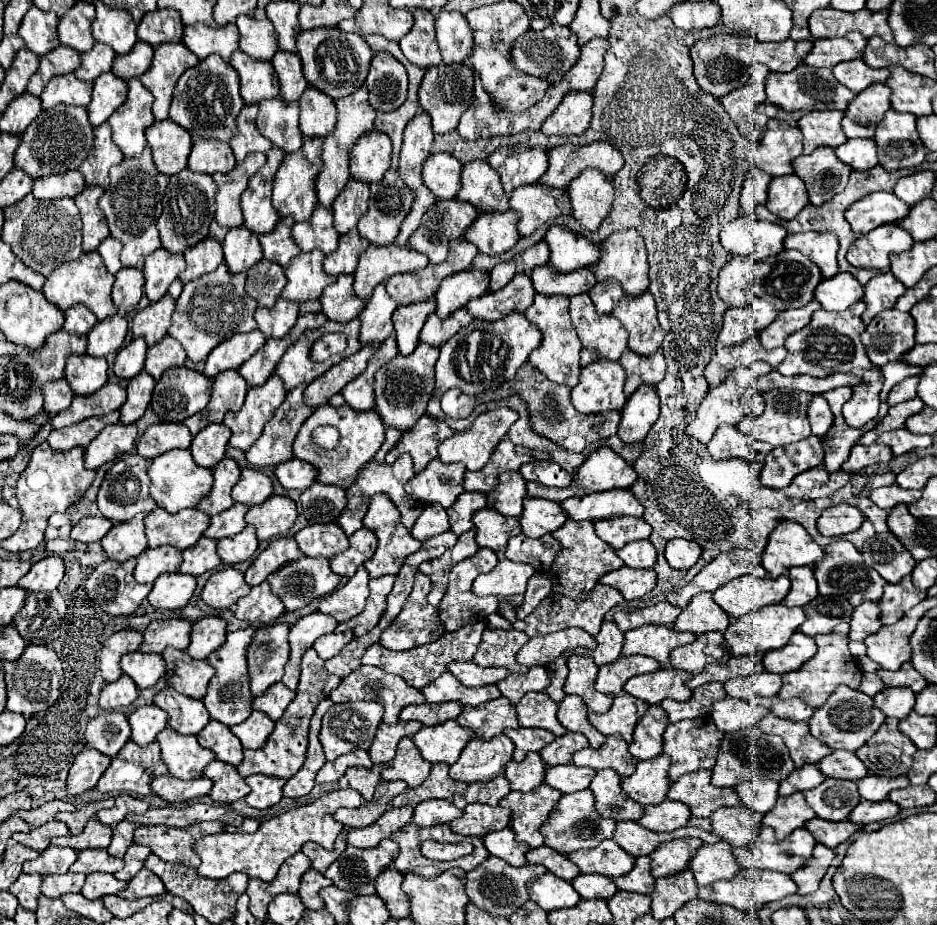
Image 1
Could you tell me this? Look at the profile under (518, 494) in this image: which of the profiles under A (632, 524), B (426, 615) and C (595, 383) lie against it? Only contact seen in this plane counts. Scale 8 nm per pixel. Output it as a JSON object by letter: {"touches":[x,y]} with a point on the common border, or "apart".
{"A":"apart","B":"apart","C":"apart"}

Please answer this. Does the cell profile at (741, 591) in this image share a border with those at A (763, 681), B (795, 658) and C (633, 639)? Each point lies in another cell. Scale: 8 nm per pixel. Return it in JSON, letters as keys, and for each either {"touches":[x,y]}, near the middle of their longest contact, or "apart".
{"A":"apart","B":"apart","C":"apart"}

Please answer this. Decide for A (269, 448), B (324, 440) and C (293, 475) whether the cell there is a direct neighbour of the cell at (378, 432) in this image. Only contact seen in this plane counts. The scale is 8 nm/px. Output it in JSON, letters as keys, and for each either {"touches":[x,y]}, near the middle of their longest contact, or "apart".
{"A":{"touches":[298,432]},"B":{"touches":[321,447]},"C":{"touches":[309,464]}}

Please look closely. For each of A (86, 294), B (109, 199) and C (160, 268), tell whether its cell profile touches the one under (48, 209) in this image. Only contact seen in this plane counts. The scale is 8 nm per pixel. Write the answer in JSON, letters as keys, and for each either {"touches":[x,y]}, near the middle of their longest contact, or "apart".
{"A":{"touches":[65,263]},"B":"apart","C":"apart"}

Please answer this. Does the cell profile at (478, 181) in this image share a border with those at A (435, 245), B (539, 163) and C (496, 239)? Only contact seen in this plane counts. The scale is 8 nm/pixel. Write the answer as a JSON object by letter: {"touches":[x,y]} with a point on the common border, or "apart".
{"A":{"touches":[468,203]},"B":{"touches":[498,177]},"C":{"touches":[493,211]}}

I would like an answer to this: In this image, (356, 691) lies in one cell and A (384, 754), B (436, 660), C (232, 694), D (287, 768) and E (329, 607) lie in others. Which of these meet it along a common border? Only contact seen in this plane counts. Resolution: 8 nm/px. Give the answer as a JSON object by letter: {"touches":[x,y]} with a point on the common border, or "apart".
{"A":{"touches":[390,724]},"B":{"touches":[393,673]},"C":"apart","D":{"touches":[335,687]},"E":"apart"}

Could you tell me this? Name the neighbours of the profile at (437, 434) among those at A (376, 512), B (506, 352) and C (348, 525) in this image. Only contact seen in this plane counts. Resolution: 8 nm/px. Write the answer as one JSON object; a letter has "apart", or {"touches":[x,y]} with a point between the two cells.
{"A":"apart","B":{"touches":[433,417]},"C":{"touches":[401,455]}}

